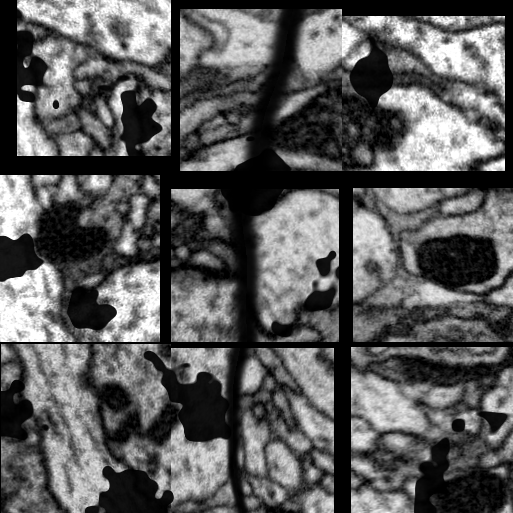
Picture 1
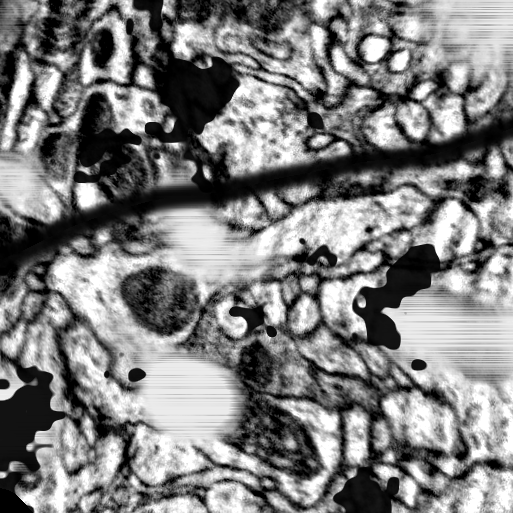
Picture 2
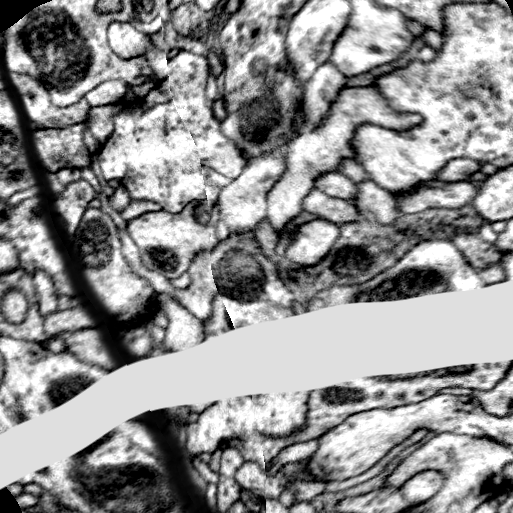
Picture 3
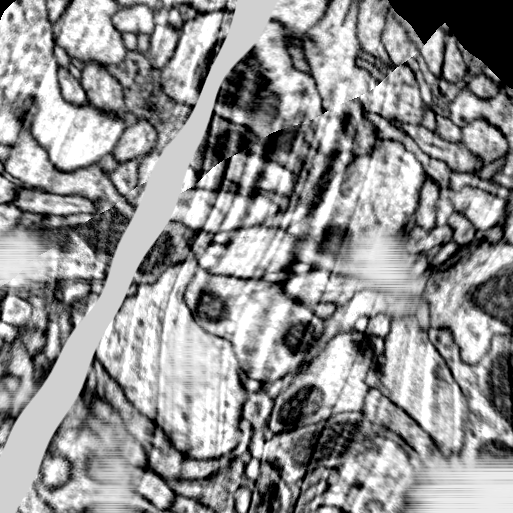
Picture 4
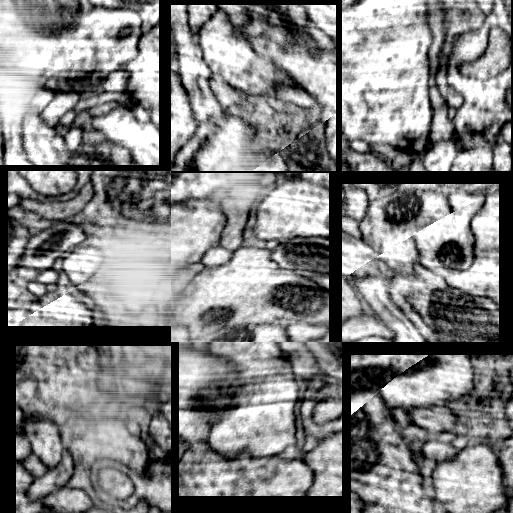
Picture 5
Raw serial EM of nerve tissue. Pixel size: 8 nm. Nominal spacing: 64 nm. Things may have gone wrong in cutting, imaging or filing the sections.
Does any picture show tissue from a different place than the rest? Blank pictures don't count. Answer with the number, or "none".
1

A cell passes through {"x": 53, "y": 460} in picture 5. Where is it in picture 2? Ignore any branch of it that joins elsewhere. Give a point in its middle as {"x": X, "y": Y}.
{"x": 331, "y": 231}

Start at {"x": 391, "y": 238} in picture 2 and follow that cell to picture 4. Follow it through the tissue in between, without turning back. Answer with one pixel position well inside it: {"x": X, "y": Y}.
{"x": 30, "y": 201}

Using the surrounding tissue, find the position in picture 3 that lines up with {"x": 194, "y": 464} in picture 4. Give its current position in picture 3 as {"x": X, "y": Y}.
{"x": 109, "y": 133}

